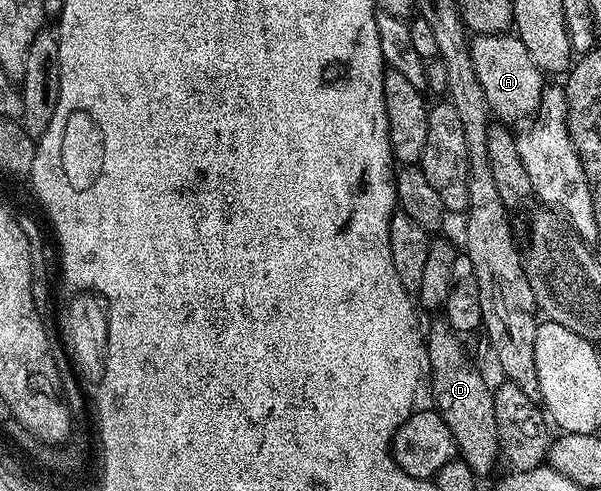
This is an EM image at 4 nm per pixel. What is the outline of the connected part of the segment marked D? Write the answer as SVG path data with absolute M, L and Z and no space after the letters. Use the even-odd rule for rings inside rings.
M439 320L428 326L424 338L424 354L428 359L428 382L434 385L436 411L448 426L452 440L457 446L461 461L473 468L475 475L490 474L500 462L500 447L496 432L496 404L494 390L486 378L470 366L470 358L462 347L463 340L445 321ZM431 370L431 374L430 374Z

